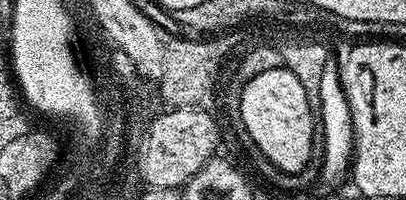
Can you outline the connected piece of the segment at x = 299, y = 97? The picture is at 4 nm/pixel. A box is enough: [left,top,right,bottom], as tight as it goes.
[238,69,313,173]

